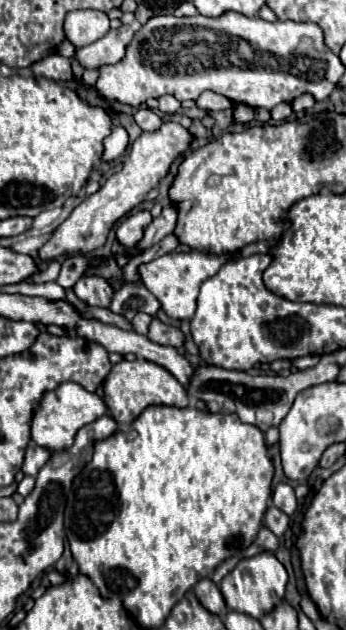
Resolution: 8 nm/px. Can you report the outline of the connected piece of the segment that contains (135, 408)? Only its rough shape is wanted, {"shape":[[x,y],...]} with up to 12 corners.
{"shape":[[121,361],[103,399],[123,427],[149,405],[187,407],[183,385],[163,367]]}

